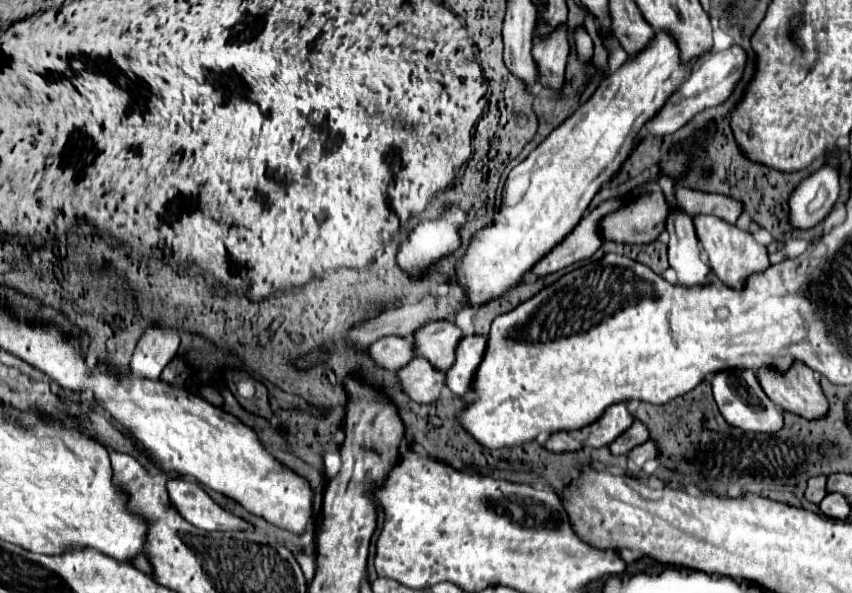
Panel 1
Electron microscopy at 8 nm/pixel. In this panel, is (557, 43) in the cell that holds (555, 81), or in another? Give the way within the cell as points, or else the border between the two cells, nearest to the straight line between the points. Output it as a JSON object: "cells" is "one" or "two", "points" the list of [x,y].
{"cells":"one","points":[[544,70]]}

